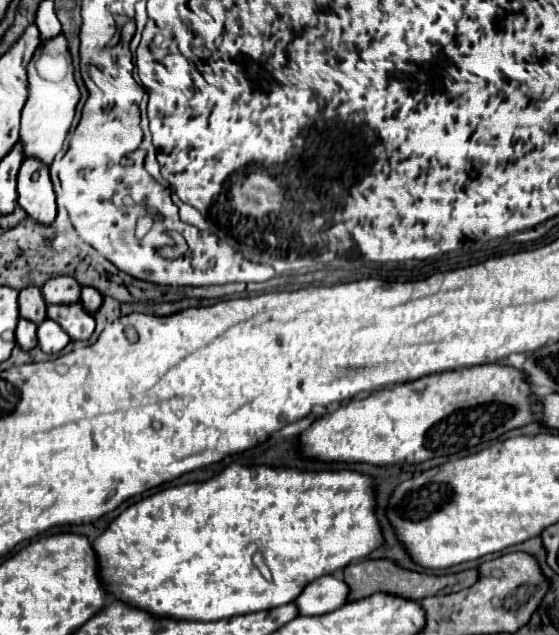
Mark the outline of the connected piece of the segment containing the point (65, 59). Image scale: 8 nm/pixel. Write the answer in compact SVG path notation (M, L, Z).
M63 34L55 36L53 40L45 40L39 50L35 52L33 60L27 66L27 102L21 116L21 142L25 156L35 156L45 164L51 164L57 152L61 150L67 130L73 122L77 102L81 92L77 88L73 76L73 60L69 52L69 42Z

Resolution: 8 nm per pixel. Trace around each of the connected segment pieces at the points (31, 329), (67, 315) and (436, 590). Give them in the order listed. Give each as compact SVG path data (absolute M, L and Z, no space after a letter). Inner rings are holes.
M25 318L19 320L17 324L17 332L15 332L15 338L17 338L17 344L23 348L23 350L31 350L37 346L37 326Z
M81 302L73 304L51 304L47 306L47 316L55 320L69 336L71 340L89 340L95 330L95 318L85 312Z
M361 560L355 564L349 564L345 568L345 584L349 586L347 602L371 596L375 592L385 592L393 596L403 596L407 600L421 600L427 596L447 596L453 592L461 592L469 586L473 586L477 580L477 570L465 570L459 574L443 574L443 576L431 576L431 574L419 574L399 568L391 560Z

